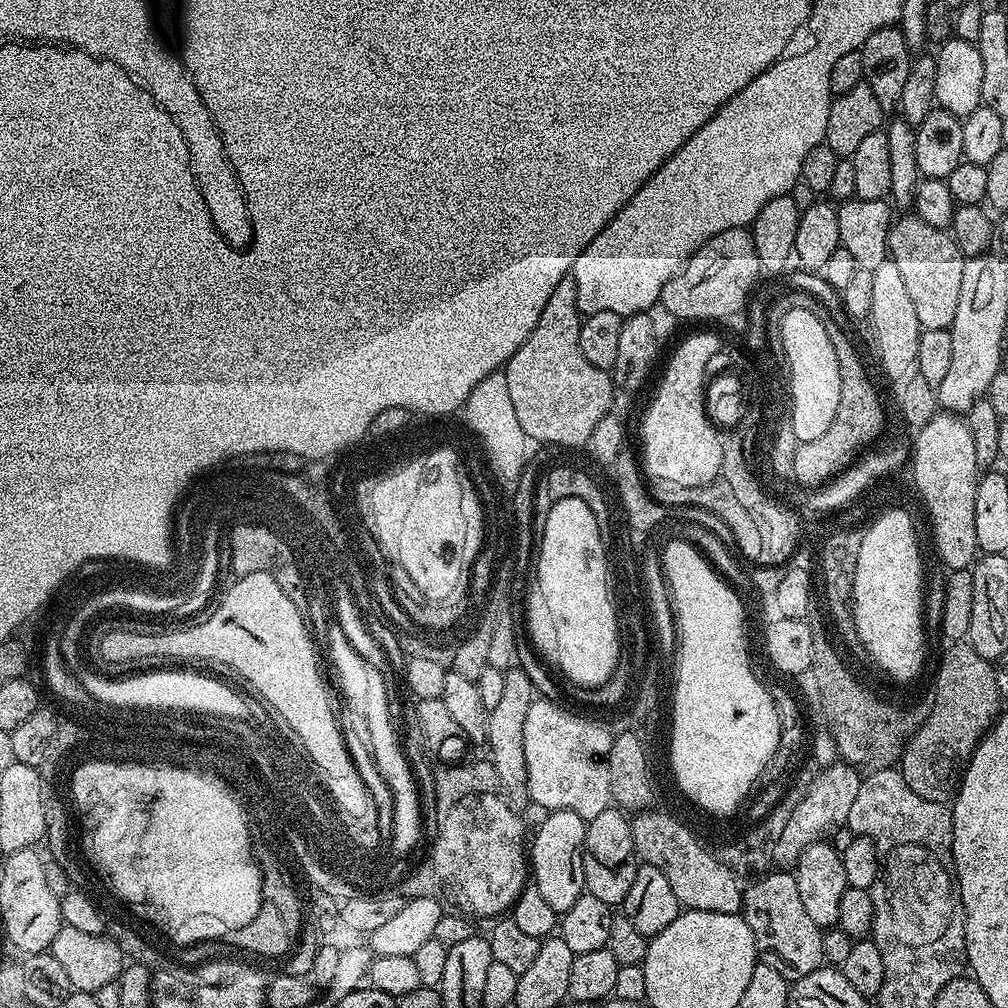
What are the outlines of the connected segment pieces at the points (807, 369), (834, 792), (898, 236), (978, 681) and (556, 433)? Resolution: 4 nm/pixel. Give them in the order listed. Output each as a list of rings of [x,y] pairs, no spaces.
[[[792,308],[779,323],[789,362],[794,438],[802,444],[814,442],[814,438],[819,438],[830,427],[830,422],[834,422],[834,414],[838,414],[838,358],[834,346],[830,346],[830,334],[826,334],[823,320],[814,318],[810,310]]]
[[[834,768],[832,772],[825,772],[824,776],[816,774],[806,798],[802,798],[801,804],[794,809],[793,816],[782,829],[782,835],[774,846],[773,865],[780,870],[791,869],[806,846],[831,837],[836,828],[847,825],[855,796],[856,777],[847,768]]]
[[[915,214],[901,216],[904,217],[901,220],[899,217],[888,232],[888,255],[906,281],[906,290],[914,302],[921,329],[949,330],[958,310],[966,258],[945,229],[929,226]]]
[[[952,642],[947,647],[936,668],[936,693],[931,693],[930,696],[930,714],[910,738],[898,765],[906,786],[910,786],[914,794],[939,804],[948,804],[955,797],[956,789],[960,787],[960,778],[964,775],[964,769],[968,767],[974,750],[980,745],[980,739],[992,729],[1002,711],[1002,697],[998,690],[993,661],[982,658],[982,654],[978,654],[978,650],[974,650],[967,642]]]
[[[569,274],[562,278],[562,282],[558,282],[558,286],[554,286],[554,294],[550,294],[546,307],[542,309],[542,318],[536,320],[534,330],[530,330],[524,341],[516,345],[516,353],[502,369],[506,374],[506,386],[510,390],[514,414],[529,441],[535,443],[537,440],[540,444],[557,444],[560,448],[587,445],[590,434],[594,434],[594,426],[598,426],[598,422],[602,422],[602,418],[613,411],[613,377],[598,370],[598,366],[590,366],[582,354],[582,346],[578,346],[582,314],[576,309],[577,306],[578,290],[574,278]]]

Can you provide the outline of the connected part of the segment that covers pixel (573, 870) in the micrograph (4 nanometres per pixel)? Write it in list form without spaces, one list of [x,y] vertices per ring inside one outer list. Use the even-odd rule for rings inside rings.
[[[548,812],[541,822],[536,837],[530,840],[530,872],[538,890],[542,890],[542,898],[546,898],[549,906],[554,906],[558,914],[570,910],[574,902],[586,891],[584,886],[584,871],[582,870],[582,848],[584,847],[584,830],[586,821],[573,812]]]

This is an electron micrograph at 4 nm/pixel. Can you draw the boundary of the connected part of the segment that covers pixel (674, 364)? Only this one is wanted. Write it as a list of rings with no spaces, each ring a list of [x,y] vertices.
[[[696,332],[673,350],[640,428],[640,436],[644,439],[642,468],[645,473],[664,476],[664,479],[690,487],[706,486],[721,475],[721,435],[705,407],[704,378],[708,363],[719,352],[720,340],[712,332]]]

